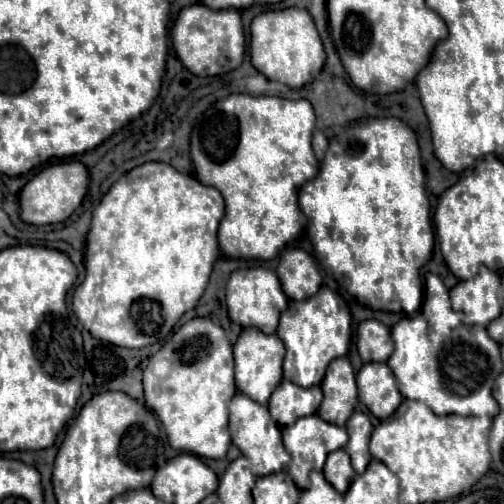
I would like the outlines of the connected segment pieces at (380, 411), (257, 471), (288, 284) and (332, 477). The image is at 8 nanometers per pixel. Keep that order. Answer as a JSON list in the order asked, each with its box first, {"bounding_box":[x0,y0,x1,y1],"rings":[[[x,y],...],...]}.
[{"bounding_box":[356,364,402,418],"rings":[[[364,364],[356,376],[360,402],[376,416],[388,418],[402,402],[402,396],[396,388],[396,378],[388,364]]]},{"bounding_box":[230,392,290,476],"rings":[[[238,392],[230,402],[230,432],[232,432],[232,442],[250,460],[250,468],[254,476],[268,476],[280,472],[290,462],[290,454],[282,444],[280,428],[272,424],[272,418],[268,416],[268,406],[256,404],[242,392]]]},{"bounding_box":[276,248,322,300],"rings":[[[300,248],[286,250],[280,256],[276,274],[282,282],[284,294],[292,300],[304,300],[314,296],[322,284],[322,276],[314,258]]]},{"bounding_box":[322,450,356,494],"rings":[[[344,450],[330,452],[322,472],[324,472],[324,478],[326,478],[340,494],[344,494],[344,492],[350,488],[352,480],[356,478],[356,472],[354,472],[354,468],[352,468],[352,464],[350,464],[350,460],[348,460],[348,454],[346,454]]]}]

